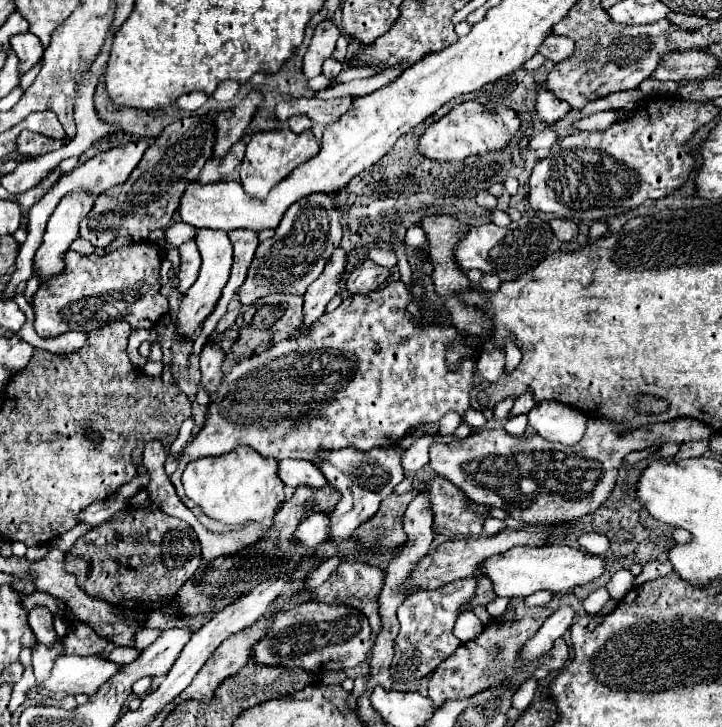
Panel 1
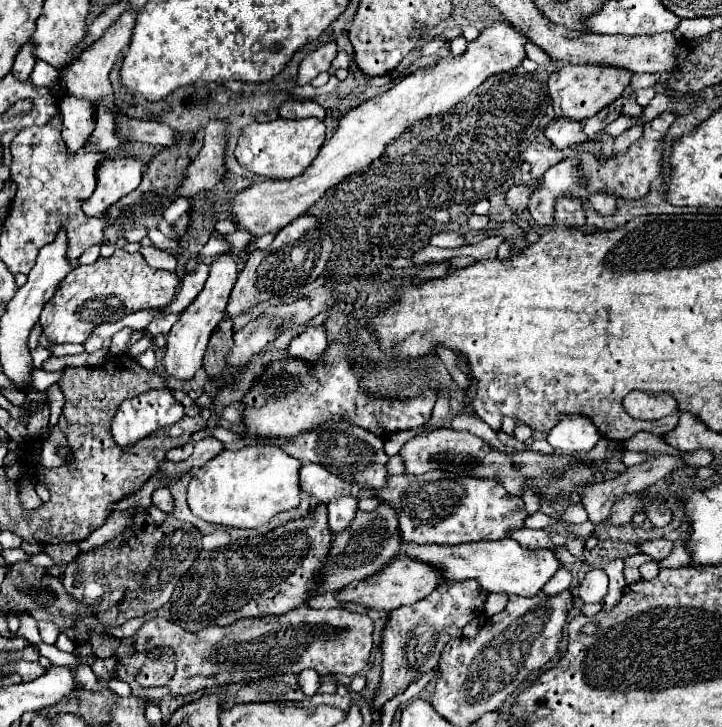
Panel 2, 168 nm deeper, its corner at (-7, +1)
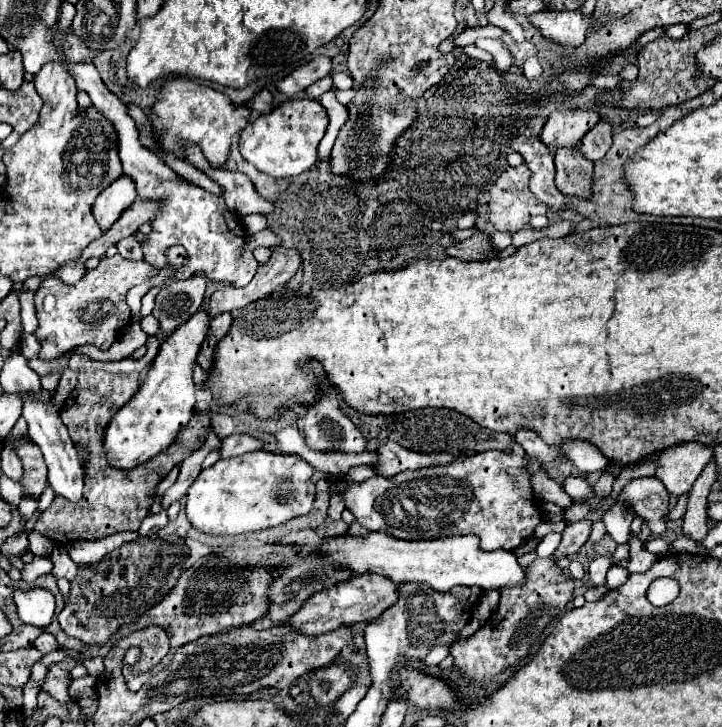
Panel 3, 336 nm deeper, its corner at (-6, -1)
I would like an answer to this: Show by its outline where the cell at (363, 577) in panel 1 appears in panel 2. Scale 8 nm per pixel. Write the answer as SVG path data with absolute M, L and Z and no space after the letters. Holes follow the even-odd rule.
M320 505L316 515L308 519L296 519L278 527L266 535L232 541L214 551L202 551L194 565L178 579L172 599L160 607L158 611L150 613L152 617L164 617L176 621L186 631L200 631L210 625L232 625L244 617L264 617L264 615L282 615L298 605L302 605L312 591L312 573L320 569L324 551L328 551L328 543L332 541L332 531L326 523L326 505Z

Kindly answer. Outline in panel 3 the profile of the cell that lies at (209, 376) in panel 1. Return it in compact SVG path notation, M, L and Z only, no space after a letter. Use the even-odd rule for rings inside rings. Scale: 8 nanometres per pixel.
M221 313L221 315L217 315L217 317L211 319L209 335L207 335L207 339L205 339L205 343L203 343L203 349L201 349L203 357L213 359L213 351L215 351L217 343L219 343L221 337L225 337L225 335L229 333L229 329L231 329L231 321L233 321L231 313Z

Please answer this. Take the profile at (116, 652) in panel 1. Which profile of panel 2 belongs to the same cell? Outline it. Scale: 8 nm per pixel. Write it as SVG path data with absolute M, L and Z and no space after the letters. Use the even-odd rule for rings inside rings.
M96 659L90 667L92 667L92 671L94 671L94 675L96 677L100 677L100 679L104 679L104 681L110 681L110 679L114 679L114 673L116 673L116 659Z

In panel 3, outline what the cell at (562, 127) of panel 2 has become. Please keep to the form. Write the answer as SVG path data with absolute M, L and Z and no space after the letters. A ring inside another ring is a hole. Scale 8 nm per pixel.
M575 145L573 149L557 149L555 151L555 185L565 195L579 195L589 197L591 195L591 171L593 161L587 161Z

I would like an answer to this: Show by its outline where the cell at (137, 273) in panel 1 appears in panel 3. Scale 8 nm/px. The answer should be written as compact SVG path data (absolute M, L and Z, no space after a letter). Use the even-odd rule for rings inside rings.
M113 255L101 259L99 267L89 269L75 285L67 285L57 277L45 277L35 293L35 309L39 319L35 337L41 341L39 359L55 359L65 351L87 343L107 351L117 333L131 321L131 309L125 303L127 291L133 285L147 281L151 273L155 273L155 269L151 269L147 261L129 261L121 255Z

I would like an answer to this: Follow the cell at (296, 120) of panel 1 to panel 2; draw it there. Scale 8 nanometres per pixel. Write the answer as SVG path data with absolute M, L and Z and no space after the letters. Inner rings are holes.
M288 101L280 105L280 117L284 119L304 119L304 117L324 119L324 115L326 111L314 101Z

